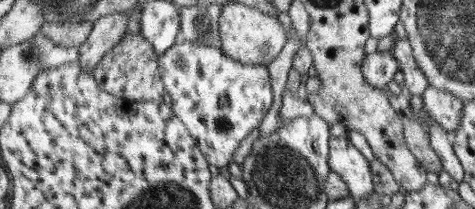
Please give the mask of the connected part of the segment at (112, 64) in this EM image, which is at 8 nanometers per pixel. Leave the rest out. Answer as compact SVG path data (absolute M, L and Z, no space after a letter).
M126 30L124 38L112 47L104 55L104 58L93 69L93 76L103 91L109 92L110 95L118 96L123 100L131 102L162 102L165 89L163 89L163 81L159 77L159 69L157 69L157 55L153 51L153 45L143 36L139 34L129 34Z

